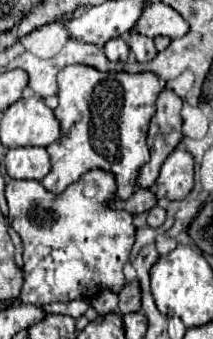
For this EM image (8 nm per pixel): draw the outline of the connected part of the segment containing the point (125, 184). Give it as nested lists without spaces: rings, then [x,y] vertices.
[[[80,64],[62,68],[58,72],[60,104],[54,110],[62,138],[46,146],[52,158],[52,170],[42,180],[42,186],[54,194],[62,194],[62,190],[74,184],[86,170],[102,168],[116,176],[118,198],[130,198],[130,194],[134,194],[138,168],[150,160],[146,132],[160,90],[160,82],[152,72],[110,74]]]

